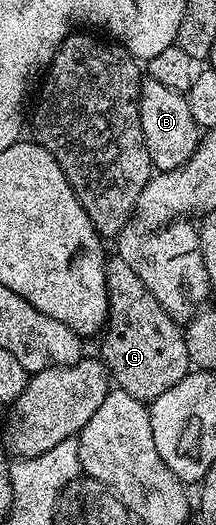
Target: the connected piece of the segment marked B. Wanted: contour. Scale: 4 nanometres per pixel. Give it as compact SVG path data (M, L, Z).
M142 78L139 117L149 159L157 171L170 171L182 167L197 152L199 128L192 119L189 100L182 92L167 89L167 85L159 85L159 81L154 79Z

